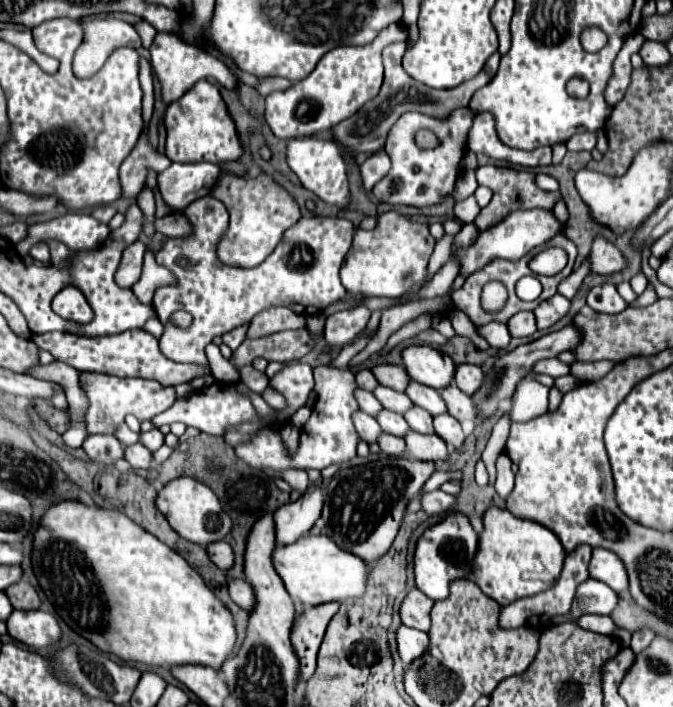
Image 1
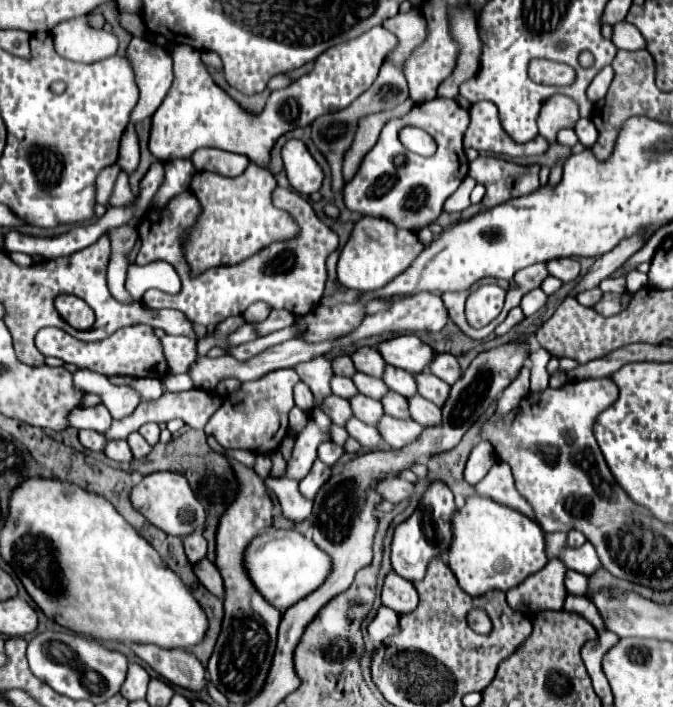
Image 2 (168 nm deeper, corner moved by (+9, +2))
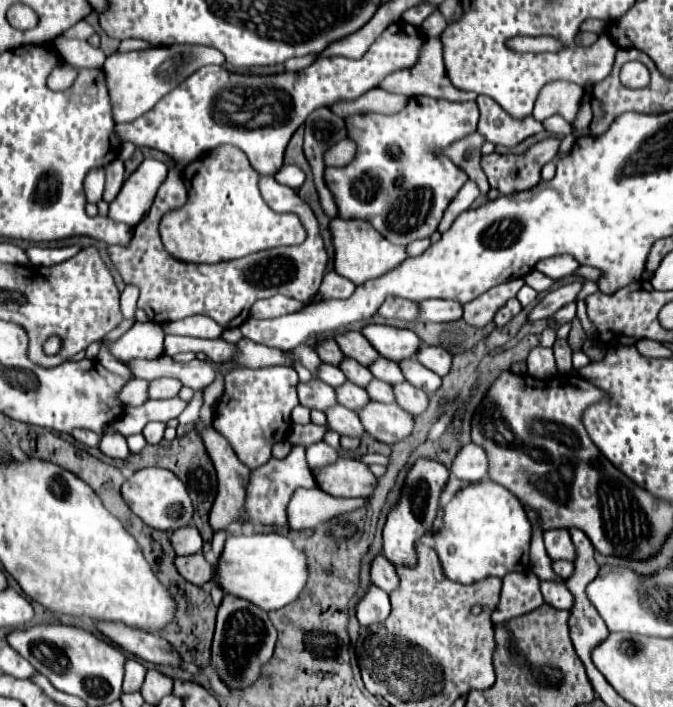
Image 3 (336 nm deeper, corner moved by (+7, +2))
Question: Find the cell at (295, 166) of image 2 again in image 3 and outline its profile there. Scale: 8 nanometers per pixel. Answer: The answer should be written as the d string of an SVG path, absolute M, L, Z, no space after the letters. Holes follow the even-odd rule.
M283 166L275 176L273 176L279 184L285 184L293 190L297 190L303 182L305 182L305 174L299 166Z

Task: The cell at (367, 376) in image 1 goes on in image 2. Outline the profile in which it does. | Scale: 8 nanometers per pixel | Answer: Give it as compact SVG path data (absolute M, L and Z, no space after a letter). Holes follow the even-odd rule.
M339 356L333 360L333 370L337 376L345 376L345 378L351 378L357 370L353 366L353 360L349 356Z

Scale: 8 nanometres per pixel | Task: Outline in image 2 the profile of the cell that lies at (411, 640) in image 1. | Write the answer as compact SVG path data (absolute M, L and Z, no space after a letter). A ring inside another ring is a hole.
M385 606L379 608L377 616L367 626L367 632L369 632L369 636L377 648L381 644L385 644L385 640L389 640L389 636L393 636L399 630L397 620L399 620L399 616L391 608L385 608Z

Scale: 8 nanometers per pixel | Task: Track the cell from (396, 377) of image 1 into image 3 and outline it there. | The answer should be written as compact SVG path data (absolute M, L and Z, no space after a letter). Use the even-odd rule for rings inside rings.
M345 332L345 334L335 334L335 342L339 344L341 352L347 358L355 358L359 364L369 366L379 354L377 350L369 344L369 340L361 332Z

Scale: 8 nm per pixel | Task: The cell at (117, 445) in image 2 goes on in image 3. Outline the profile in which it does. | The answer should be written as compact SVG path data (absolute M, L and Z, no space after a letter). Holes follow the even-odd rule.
M109 428L109 430L103 432L99 450L105 456L109 456L109 458L121 458L121 460L125 460L129 456L129 448L127 448L127 442L125 442L125 436L119 434L119 432L113 432L113 428Z

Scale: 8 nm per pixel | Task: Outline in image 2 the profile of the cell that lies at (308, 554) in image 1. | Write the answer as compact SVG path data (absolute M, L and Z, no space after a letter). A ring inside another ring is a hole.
M267 530L257 536L245 552L245 566L257 590L281 612L315 592L329 578L333 568L329 556L297 530Z

